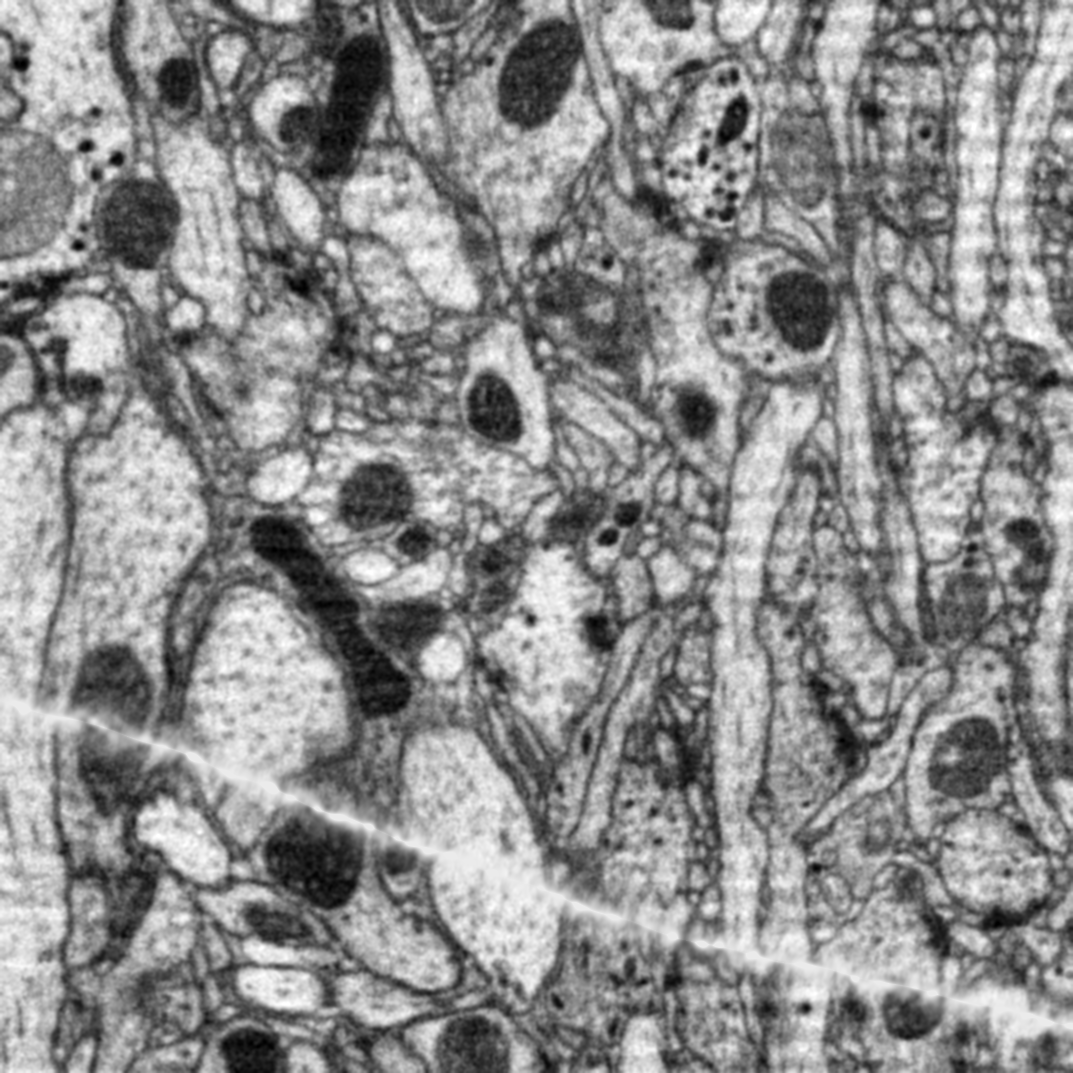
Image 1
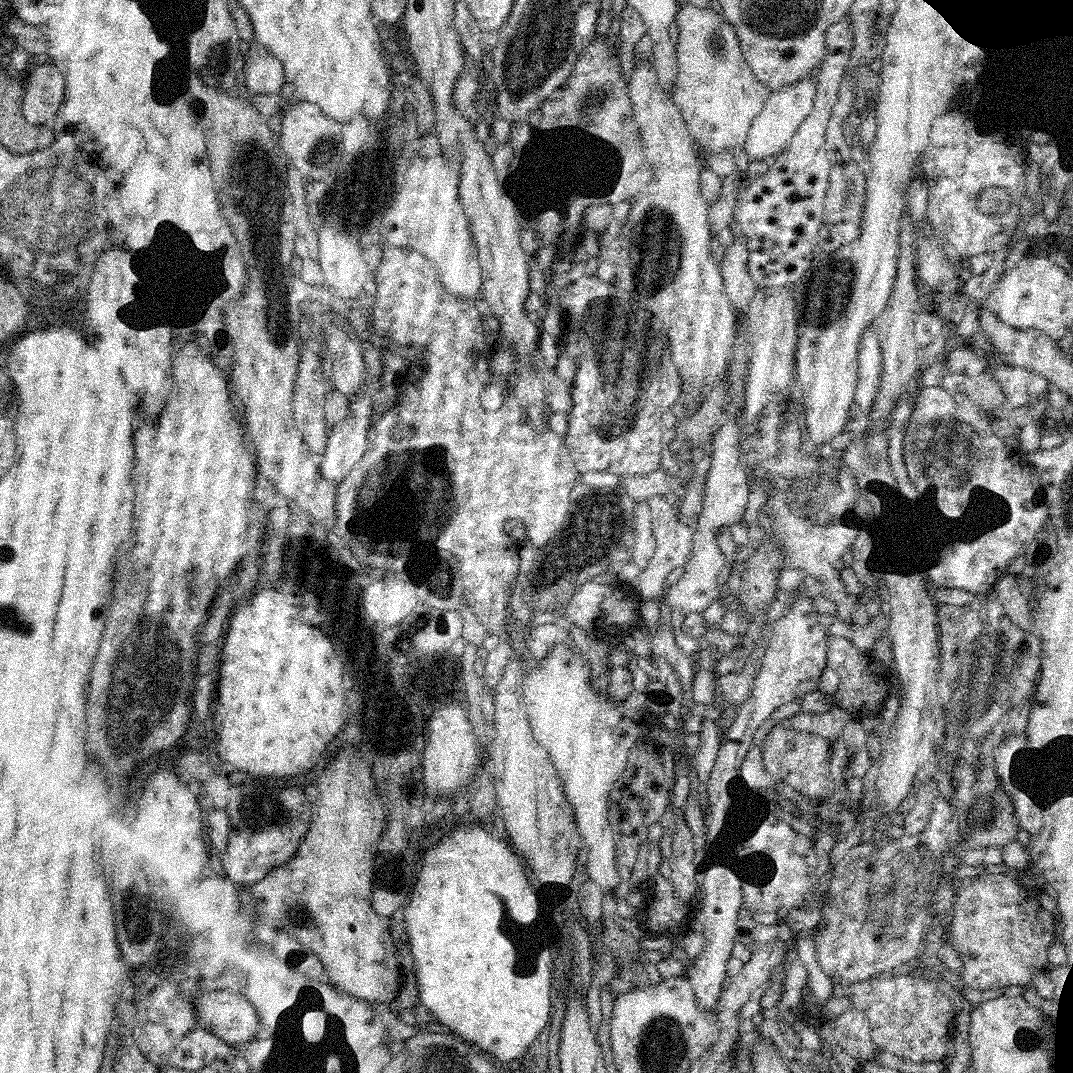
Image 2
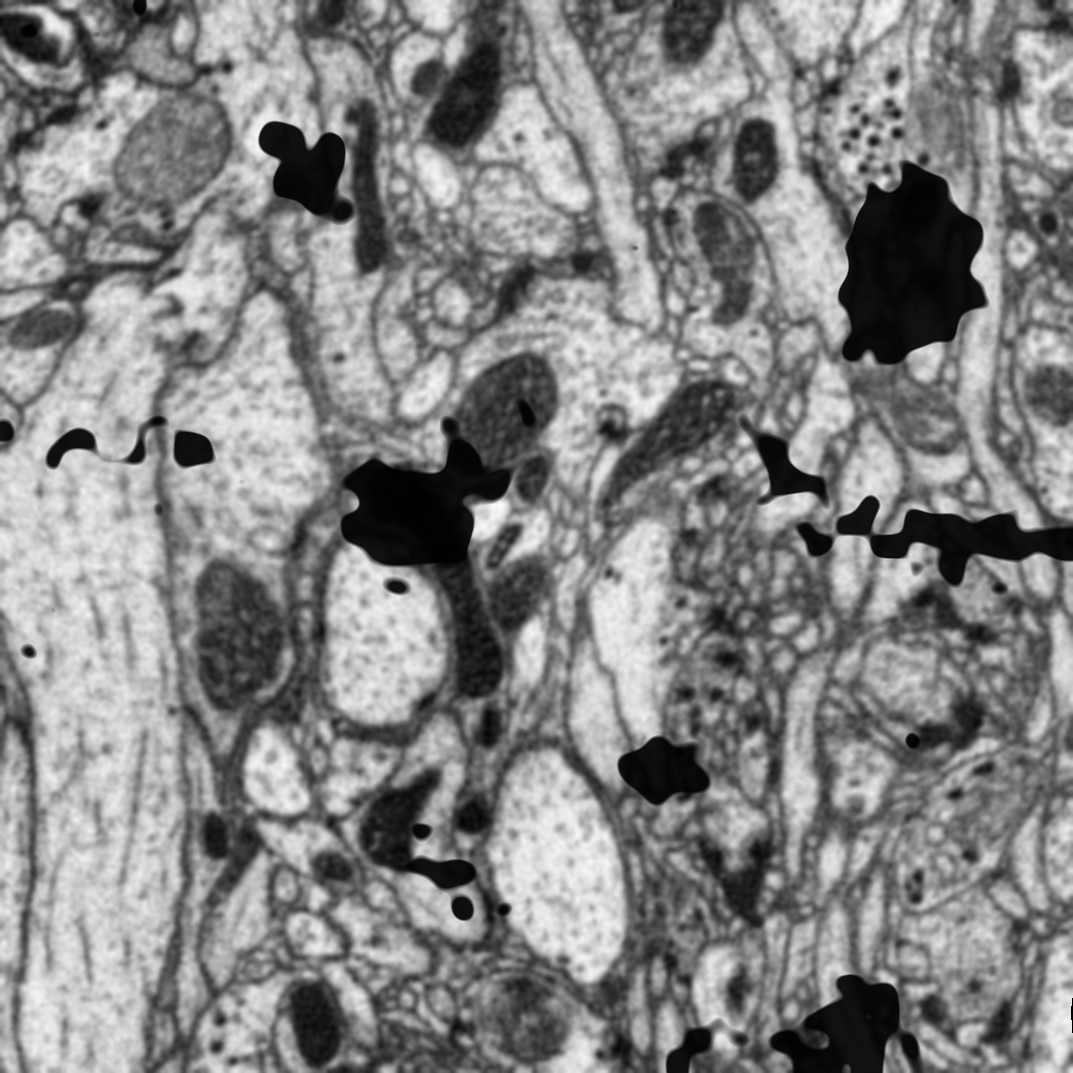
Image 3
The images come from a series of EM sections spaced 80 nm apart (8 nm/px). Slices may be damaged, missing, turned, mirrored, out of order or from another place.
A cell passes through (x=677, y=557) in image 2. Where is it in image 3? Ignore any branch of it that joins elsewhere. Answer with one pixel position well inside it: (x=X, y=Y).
(x=716, y=238)

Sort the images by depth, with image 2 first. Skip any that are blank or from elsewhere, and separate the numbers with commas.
2, 3, 1

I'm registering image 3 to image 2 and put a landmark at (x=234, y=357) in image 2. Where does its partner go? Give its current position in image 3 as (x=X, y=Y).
(x=316, y=288)

